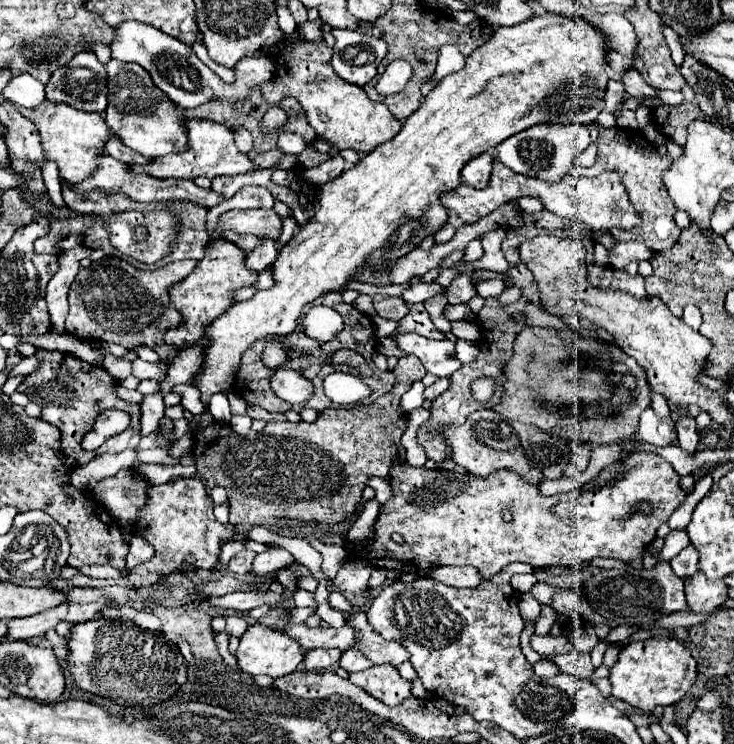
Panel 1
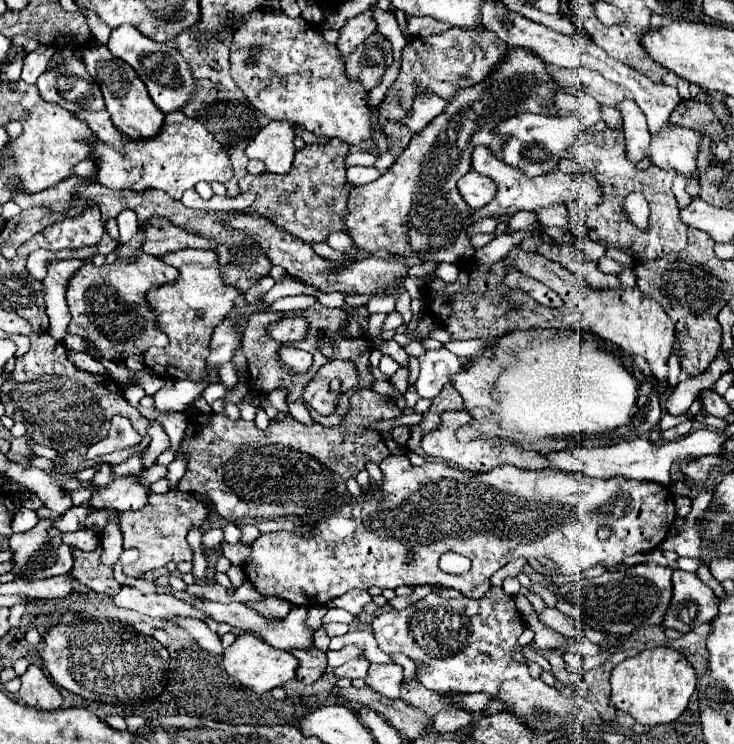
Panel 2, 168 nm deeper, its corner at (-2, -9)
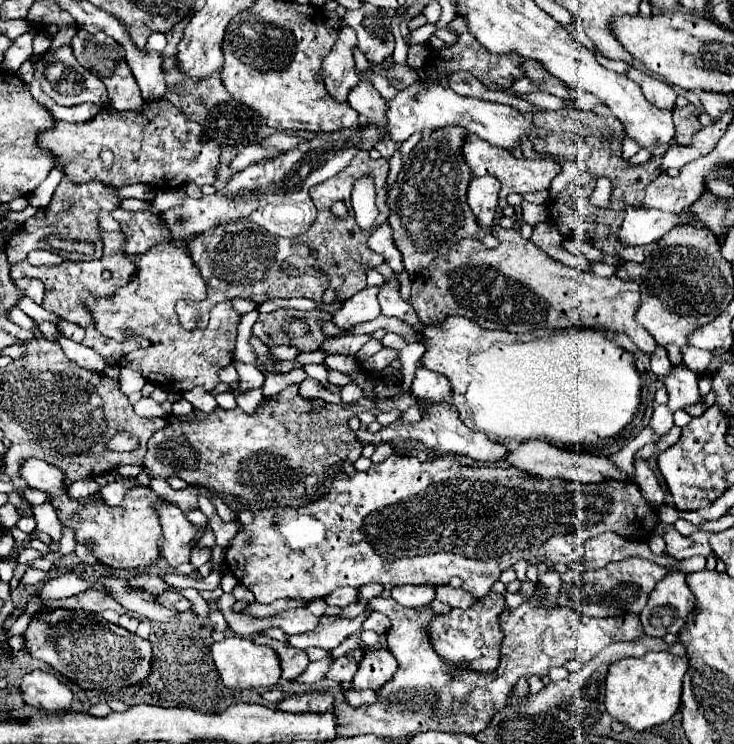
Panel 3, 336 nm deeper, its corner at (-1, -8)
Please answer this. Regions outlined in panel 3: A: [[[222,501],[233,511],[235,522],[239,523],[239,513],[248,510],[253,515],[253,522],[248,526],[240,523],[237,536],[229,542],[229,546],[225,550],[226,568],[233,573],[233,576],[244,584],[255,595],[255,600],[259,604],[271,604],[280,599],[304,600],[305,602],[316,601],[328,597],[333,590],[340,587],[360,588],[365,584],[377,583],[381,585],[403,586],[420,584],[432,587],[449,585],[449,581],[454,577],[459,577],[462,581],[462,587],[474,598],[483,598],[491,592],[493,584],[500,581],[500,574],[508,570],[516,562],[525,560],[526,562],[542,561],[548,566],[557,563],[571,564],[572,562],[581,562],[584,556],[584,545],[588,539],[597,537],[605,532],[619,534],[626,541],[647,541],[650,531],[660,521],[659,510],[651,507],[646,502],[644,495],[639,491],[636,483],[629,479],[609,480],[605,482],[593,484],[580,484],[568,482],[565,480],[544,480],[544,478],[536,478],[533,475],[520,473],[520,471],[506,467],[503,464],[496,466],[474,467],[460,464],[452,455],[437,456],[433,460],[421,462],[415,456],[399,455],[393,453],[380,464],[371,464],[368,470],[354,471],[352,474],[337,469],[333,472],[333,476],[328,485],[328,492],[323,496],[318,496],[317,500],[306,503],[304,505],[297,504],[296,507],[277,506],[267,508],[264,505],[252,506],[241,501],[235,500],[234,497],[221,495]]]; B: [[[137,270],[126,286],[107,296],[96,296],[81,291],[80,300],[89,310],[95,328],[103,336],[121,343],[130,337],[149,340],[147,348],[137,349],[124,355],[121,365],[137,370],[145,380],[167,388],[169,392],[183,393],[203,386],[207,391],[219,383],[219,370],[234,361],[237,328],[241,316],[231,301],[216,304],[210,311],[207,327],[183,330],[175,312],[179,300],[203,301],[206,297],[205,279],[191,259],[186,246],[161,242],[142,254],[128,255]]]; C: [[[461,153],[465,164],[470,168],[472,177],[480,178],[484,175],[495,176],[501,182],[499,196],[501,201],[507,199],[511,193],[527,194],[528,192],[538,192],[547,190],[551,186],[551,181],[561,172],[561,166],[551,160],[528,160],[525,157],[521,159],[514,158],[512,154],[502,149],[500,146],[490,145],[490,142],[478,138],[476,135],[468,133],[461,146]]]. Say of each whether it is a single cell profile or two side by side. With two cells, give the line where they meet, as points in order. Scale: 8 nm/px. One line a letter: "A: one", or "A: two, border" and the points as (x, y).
A: one
B: one
C: one

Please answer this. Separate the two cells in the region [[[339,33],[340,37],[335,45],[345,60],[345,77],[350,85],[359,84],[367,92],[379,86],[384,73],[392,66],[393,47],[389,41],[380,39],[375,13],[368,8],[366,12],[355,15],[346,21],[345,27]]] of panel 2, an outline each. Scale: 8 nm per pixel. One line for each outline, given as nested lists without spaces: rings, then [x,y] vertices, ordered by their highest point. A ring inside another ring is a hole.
[[[369,8],[366,12],[348,19],[345,27],[342,27],[339,32],[340,37],[338,37],[338,42],[335,44],[343,60],[348,58],[357,45],[361,45],[366,38],[375,32],[377,32],[377,19],[375,19],[375,13]]]
[[[375,32],[366,38],[361,45],[357,45],[354,51],[345,59],[345,77],[350,85],[359,84],[369,92],[382,82],[383,75],[393,63],[393,47],[387,40],[380,39],[381,34]]]

